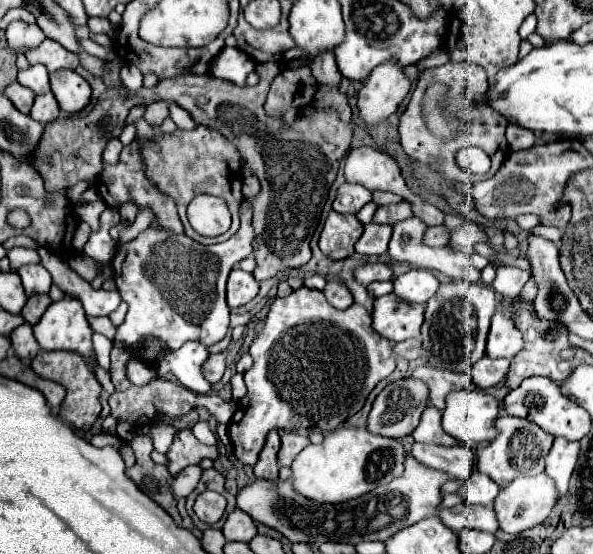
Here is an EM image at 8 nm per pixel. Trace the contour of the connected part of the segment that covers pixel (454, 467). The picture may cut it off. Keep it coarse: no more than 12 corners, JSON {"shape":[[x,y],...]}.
{"shape":[[414,442],[410,454],[426,468],[466,480],[474,454],[464,444]]}

